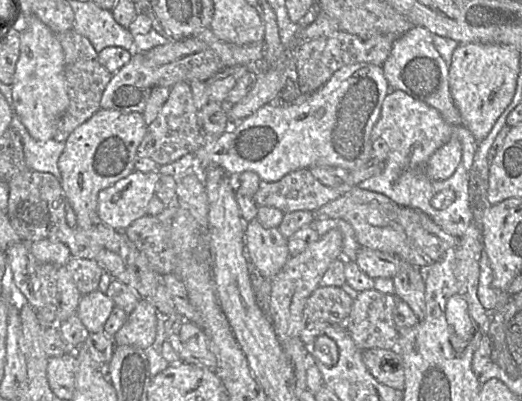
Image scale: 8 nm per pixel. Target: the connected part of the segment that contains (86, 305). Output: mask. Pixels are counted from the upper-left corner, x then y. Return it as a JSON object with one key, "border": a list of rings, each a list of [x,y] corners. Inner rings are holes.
{"border":[[[102,290],[81,295],[77,315],[89,333],[104,333],[104,325],[115,308],[113,300]]]}

